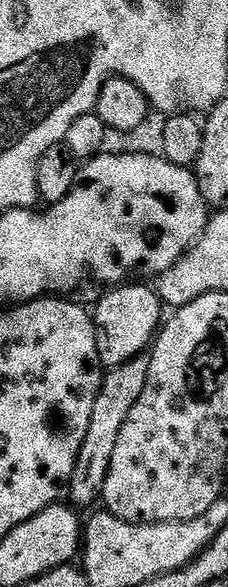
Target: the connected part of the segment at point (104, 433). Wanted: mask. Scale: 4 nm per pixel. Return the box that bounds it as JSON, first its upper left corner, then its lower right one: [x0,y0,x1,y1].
[67,355,149,508]

